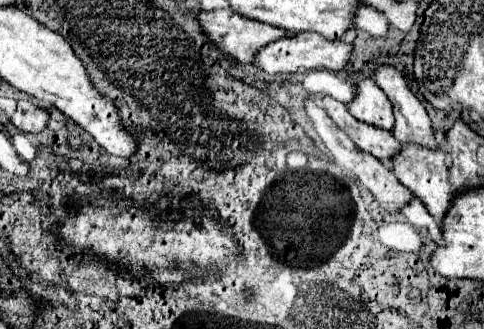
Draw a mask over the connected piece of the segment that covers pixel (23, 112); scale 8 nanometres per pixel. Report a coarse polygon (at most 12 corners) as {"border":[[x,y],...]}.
{"border":[[20,100],[10,120],[22,132],[38,134],[50,112]]}

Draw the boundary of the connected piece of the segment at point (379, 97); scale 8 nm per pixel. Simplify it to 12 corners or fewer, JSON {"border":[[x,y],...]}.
{"border":[[370,78],[356,82],[348,110],[356,120],[394,126],[388,98]]}

